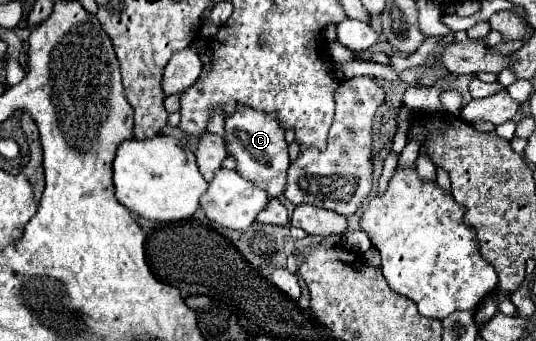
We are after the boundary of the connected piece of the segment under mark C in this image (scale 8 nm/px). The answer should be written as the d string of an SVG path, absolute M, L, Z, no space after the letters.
M238 108L236 114L228 114L224 118L224 142L230 158L236 160L236 172L260 186L270 198L282 196L286 188L286 168L288 168L288 142L284 138L284 130L276 116L268 116L266 112L254 112L252 108Z

